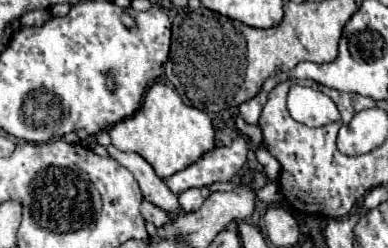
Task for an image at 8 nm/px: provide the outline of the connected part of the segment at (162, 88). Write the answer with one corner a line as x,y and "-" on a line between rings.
162,81
154,83
148,89
144,103
134,117
124,119
110,129
110,137
112,145
118,151
142,155
154,167
160,179
168,179
170,175
186,169
190,163
200,159
216,145
216,135
210,117
200,109
184,105
176,89

